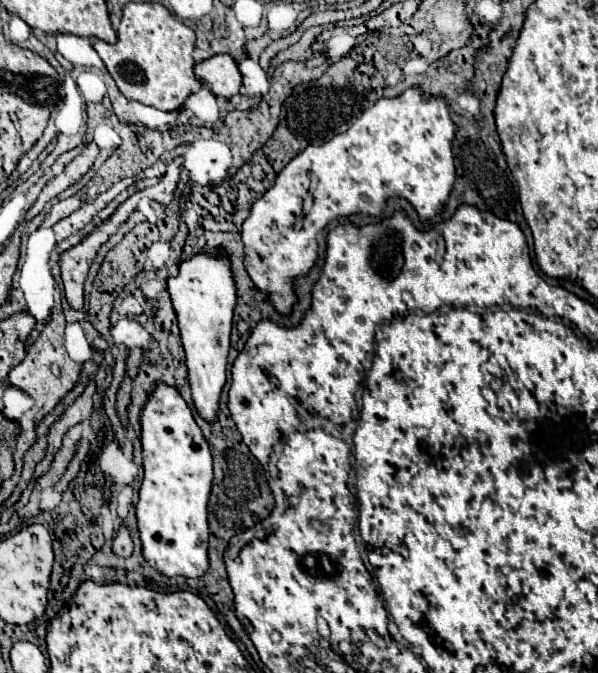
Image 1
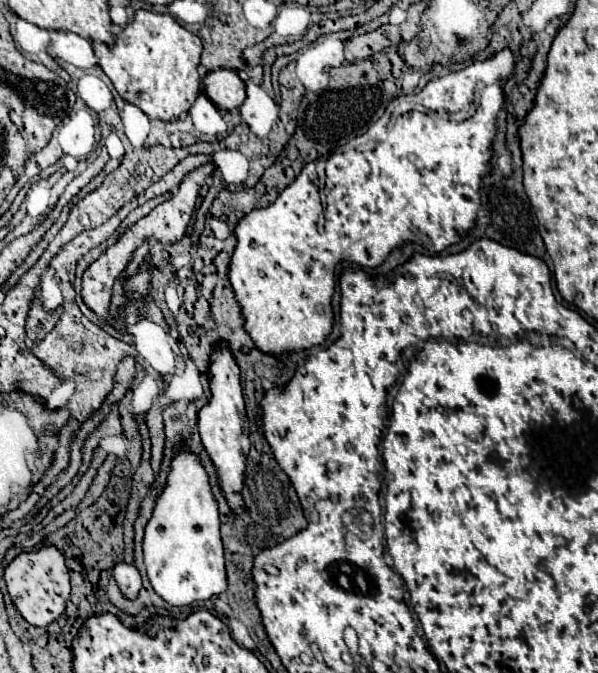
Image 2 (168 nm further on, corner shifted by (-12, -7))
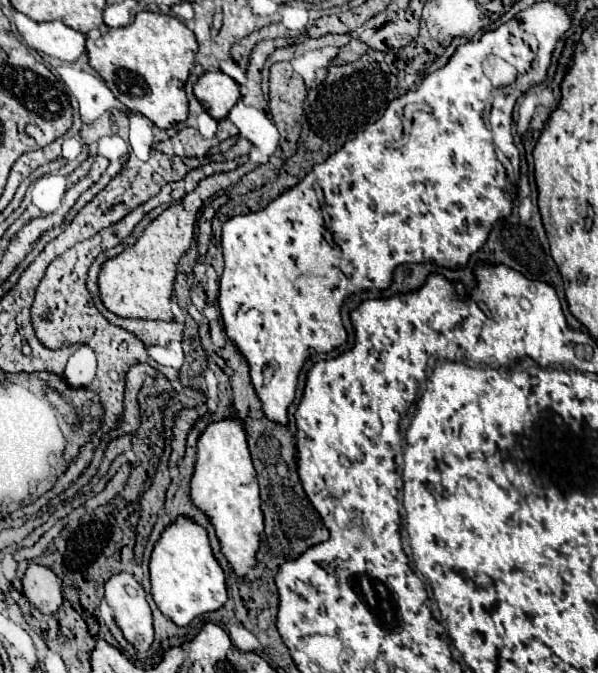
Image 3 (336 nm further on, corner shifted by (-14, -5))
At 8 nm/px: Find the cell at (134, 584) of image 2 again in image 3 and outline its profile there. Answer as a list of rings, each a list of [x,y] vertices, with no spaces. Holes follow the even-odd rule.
[[[115,574],[105,584],[105,600],[113,610],[115,622],[121,628],[125,640],[137,652],[147,652],[153,644],[155,632],[143,586],[133,578],[133,574]]]

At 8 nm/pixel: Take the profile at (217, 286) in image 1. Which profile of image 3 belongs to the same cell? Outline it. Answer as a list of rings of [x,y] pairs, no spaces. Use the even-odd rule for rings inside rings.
[[[237,418],[215,422],[201,434],[189,496],[195,508],[213,524],[221,552],[237,578],[245,578],[255,568],[255,556],[263,532],[263,510],[257,474],[247,448],[247,436]]]

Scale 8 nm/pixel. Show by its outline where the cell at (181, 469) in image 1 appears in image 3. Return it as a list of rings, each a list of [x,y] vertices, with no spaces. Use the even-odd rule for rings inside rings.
[[[177,518],[161,536],[153,548],[151,562],[151,594],[163,616],[177,626],[189,626],[197,616],[219,610],[227,602],[225,574],[217,564],[205,528],[197,526],[189,518]]]

